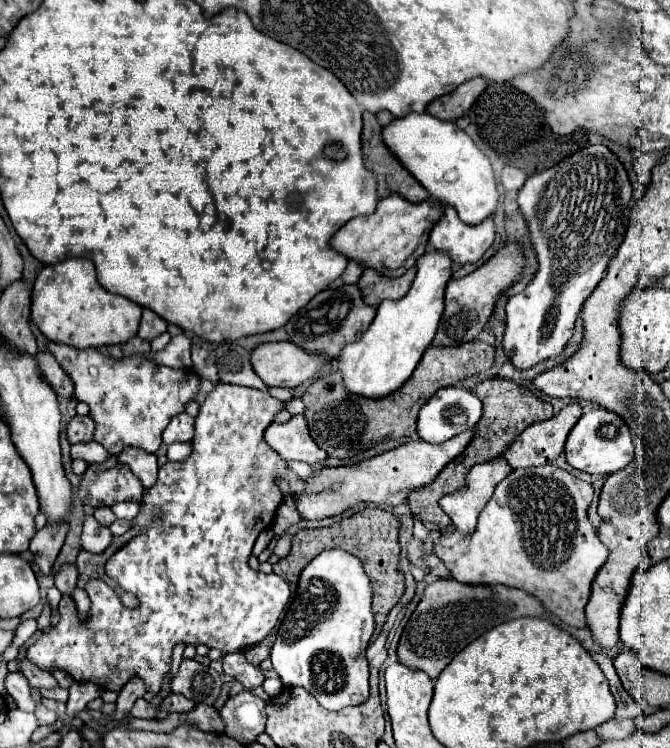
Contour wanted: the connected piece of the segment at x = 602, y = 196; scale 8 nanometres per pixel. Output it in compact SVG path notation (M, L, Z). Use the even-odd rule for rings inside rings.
M591 144L571 154L563 162L529 176L525 186L519 190L519 210L527 222L531 246L537 256L537 272L521 294L507 300L507 328L503 336L503 348L517 368L531 368L549 356L561 354L573 334L575 320L581 312L583 302L597 288L607 272L607 266L617 252L625 236L625 210L633 196L629 174L621 160L605 146Z

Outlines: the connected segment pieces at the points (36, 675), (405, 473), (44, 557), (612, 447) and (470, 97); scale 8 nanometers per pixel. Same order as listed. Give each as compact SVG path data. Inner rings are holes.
M27 658L21 662L21 672L25 674L25 678L29 680L31 686L37 686L37 688L47 688L47 690L53 690L57 688L57 680L53 678L53 674L49 672L43 672L41 668L37 668L35 664L31 664Z
M469 428L469 432L461 432L461 436L455 436L453 440L441 444L429 444L423 440L407 442L353 466L321 468L313 480L307 480L307 492L297 500L297 510L305 520L323 520L337 516L359 502L399 506L407 500L411 490L431 484L441 468L445 468L449 460L455 460L465 450L465 444L469 444L473 432L477 430Z
M47 524L43 530L39 530L33 538L31 538L31 552L37 558L37 564L41 568L43 574L49 574L53 568L53 562L57 560L61 546L65 542L69 526L65 524Z
M597 408L583 414L579 422L573 426L565 444L567 462L577 470L597 474L597 476L599 474L609 476L617 470L623 470L633 460L633 454L635 454L635 446L633 446L629 426L617 414L605 408Z
M477 76L477 78L461 84L453 92L449 92L449 94L439 96L437 100L433 100L427 106L427 112L431 116L435 116L435 118L455 122L457 118L461 118L471 108L471 104L487 90L487 86L489 86L489 80Z

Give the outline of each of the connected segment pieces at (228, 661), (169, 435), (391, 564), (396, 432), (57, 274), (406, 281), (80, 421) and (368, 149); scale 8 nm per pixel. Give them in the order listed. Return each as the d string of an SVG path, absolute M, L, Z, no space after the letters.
M243 652L225 654L223 656L223 672L227 676L231 676L233 680L241 682L245 686L245 690L253 690L253 688L261 686L263 680L265 680L263 668L249 664Z
M181 412L165 428L163 442L173 444L173 442L191 442L191 440L193 440L193 418Z
M365 508L351 518L345 518L333 526L327 528L315 528L315 530L299 530L293 536L293 548L287 558L281 558L275 566L273 572L279 574L281 578L287 580L287 584L295 586L299 574L303 568L323 550L329 548L341 548L345 552L351 552L353 556L361 558L363 568L371 580L373 586L373 612L375 614L389 614L393 606L401 600L405 592L405 580L403 572L399 568L399 530L401 522L387 510L381 508Z
M473 340L461 346L451 348L435 348L429 346L415 368L413 376L407 380L405 388L397 390L395 394L379 400L369 400L361 396L353 396L345 390L341 376L337 372L325 374L317 378L303 394L305 402L305 418L309 424L311 438L335 458L355 456L363 450L369 450L371 444L381 442L383 438L403 438L411 436L417 430L417 414L427 400L445 386L453 386L469 376L481 374L493 366L495 348L487 342Z
M69 258L59 264L45 266L35 280L31 300L33 324L51 338L51 342L63 342L75 348L121 344L137 334L141 320L141 306L101 288L93 262L87 258Z
M365 268L363 276L359 280L359 288L361 288L367 304L379 306L385 298L389 298L389 300L403 298L407 294L407 290L411 288L413 278L415 278L415 268L409 268L399 278L387 278L387 276L381 276L379 272L373 272L373 268Z
M75 416L67 426L67 438L71 444L93 440L93 432L95 432L95 422L91 416Z
M363 114L363 154L367 168L377 178L377 194L385 198L389 194L401 194L409 202L423 202L429 192L415 180L415 176L403 168L399 158L385 146L381 138L383 126L377 122L375 114Z

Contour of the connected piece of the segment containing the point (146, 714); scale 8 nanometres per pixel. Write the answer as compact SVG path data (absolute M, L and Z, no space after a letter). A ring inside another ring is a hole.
M139 698L131 710L131 716L135 718L153 718L157 712L157 706L153 706L151 702L147 702L145 698Z

